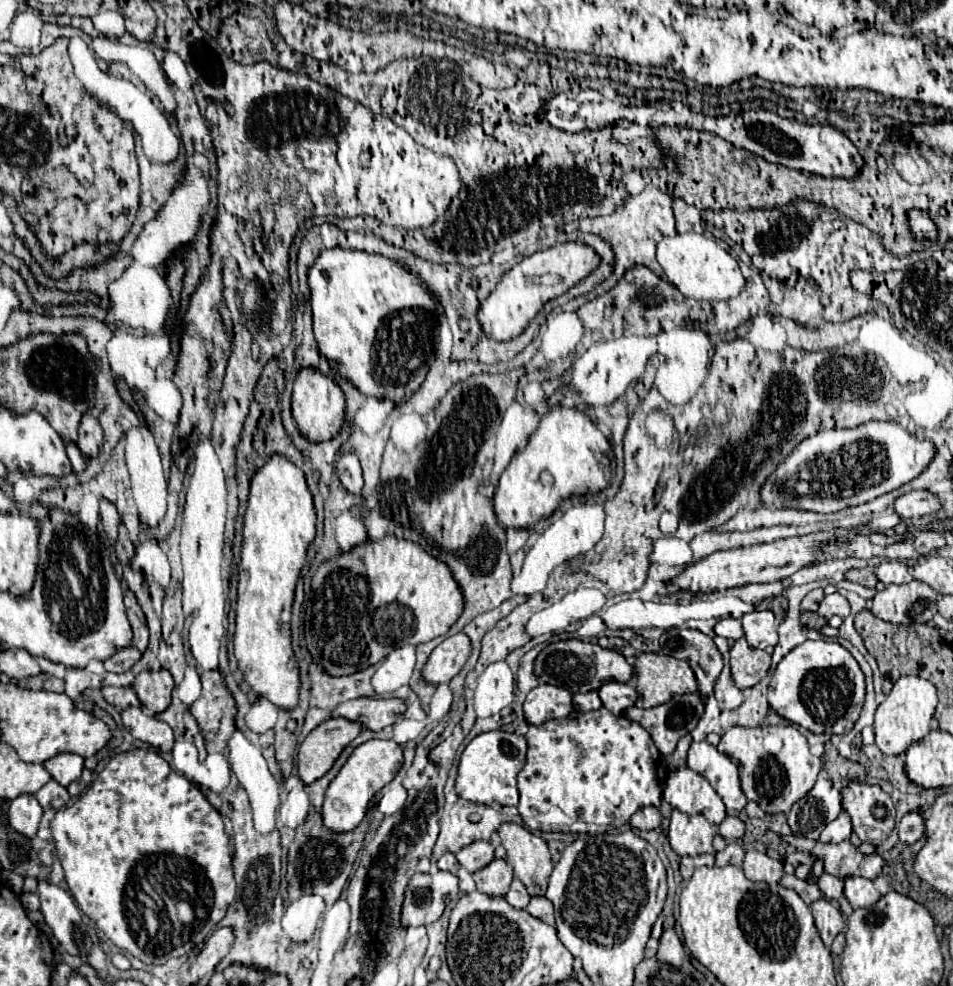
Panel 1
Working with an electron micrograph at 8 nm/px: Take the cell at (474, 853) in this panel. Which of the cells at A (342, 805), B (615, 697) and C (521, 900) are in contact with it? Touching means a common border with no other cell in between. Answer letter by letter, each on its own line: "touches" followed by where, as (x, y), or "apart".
A: apart
B: apart
C: apart

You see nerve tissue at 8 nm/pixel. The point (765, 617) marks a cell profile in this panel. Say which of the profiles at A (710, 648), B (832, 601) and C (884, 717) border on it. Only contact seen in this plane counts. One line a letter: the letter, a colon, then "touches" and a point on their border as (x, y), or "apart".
A: apart
B: apart
C: apart

